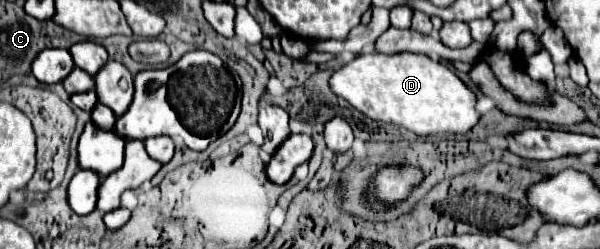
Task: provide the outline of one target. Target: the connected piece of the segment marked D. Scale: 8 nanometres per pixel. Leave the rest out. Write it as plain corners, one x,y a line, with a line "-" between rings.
361,54
333,72
329,88
335,96
347,100
367,118
403,126
415,134
465,134
479,120
475,94
451,72
447,64
435,62
423,54

